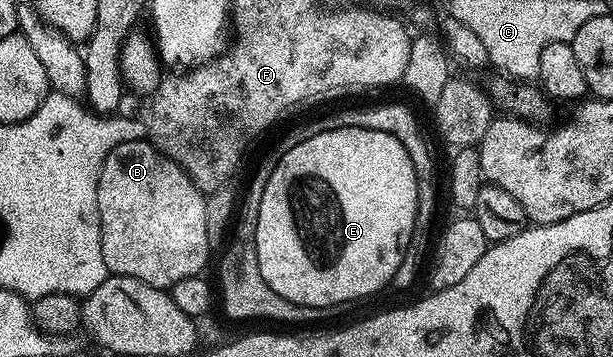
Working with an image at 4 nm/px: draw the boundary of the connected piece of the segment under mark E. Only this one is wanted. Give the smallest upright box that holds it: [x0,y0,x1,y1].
[256,127,418,309]

